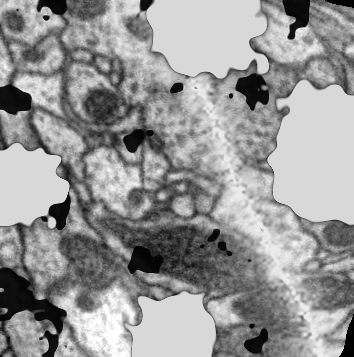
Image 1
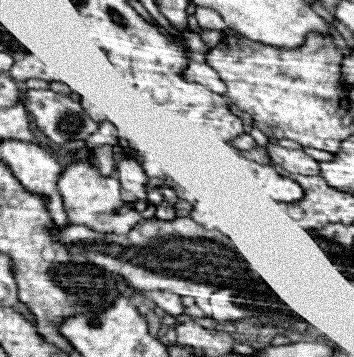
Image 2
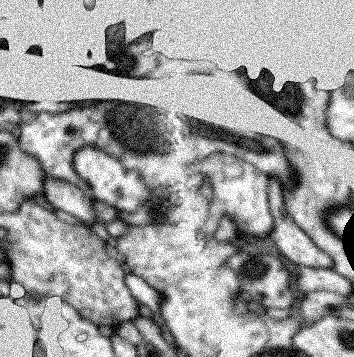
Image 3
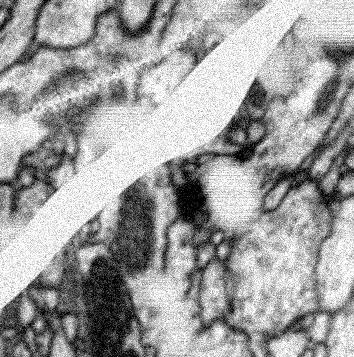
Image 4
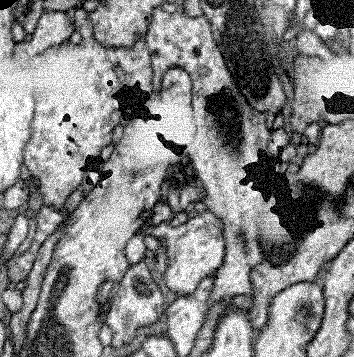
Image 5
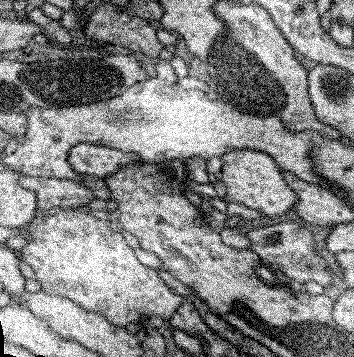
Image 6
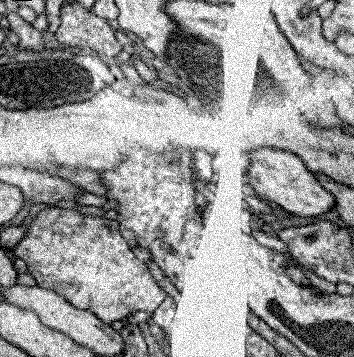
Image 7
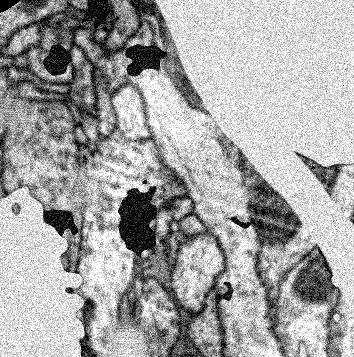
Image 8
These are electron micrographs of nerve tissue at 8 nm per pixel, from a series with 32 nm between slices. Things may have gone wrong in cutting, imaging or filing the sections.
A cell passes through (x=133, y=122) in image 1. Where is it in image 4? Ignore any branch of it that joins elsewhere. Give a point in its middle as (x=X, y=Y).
(x=256, y=131)

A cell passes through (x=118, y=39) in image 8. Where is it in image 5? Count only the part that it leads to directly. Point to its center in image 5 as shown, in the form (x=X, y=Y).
(x=191, y=6)

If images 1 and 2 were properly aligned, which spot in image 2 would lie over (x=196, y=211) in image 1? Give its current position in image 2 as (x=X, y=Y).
(x=178, y=216)

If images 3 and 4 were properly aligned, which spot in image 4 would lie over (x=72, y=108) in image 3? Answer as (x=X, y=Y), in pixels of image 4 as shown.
(x=134, y=315)

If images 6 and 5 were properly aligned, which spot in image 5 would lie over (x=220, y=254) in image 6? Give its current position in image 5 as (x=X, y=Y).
(x=114, y=238)

